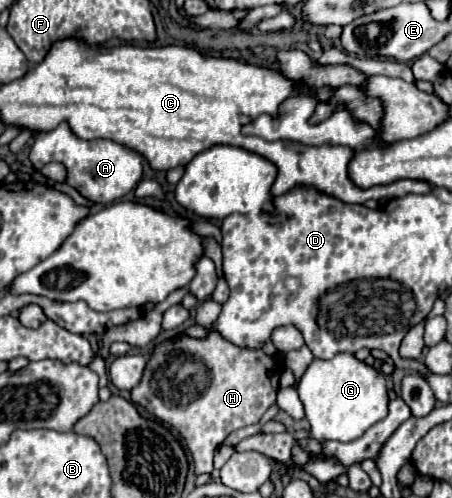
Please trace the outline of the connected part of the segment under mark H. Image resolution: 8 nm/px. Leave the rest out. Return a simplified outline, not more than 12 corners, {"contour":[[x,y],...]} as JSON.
{"contour":[[163,341],[135,403],[179,429],[195,473],[275,405],[261,349]]}

